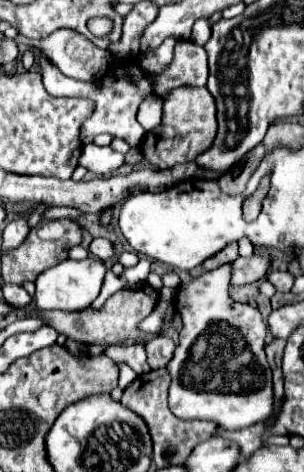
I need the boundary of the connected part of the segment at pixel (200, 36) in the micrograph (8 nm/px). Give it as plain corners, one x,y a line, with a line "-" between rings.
209,17
197,19
197,21
193,23
191,41
193,41
193,43
199,43
199,45
205,45
205,41
209,39
209,35
211,35
211,29
209,29

